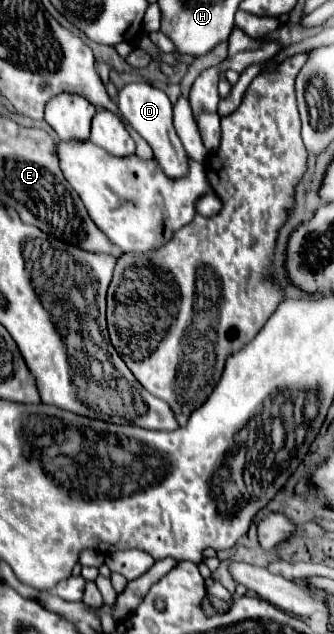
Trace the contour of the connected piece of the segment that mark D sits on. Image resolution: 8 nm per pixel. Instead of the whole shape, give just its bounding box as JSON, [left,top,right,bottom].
[117,83,189,179]

